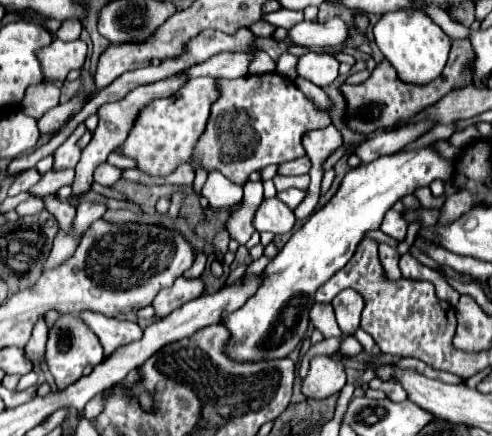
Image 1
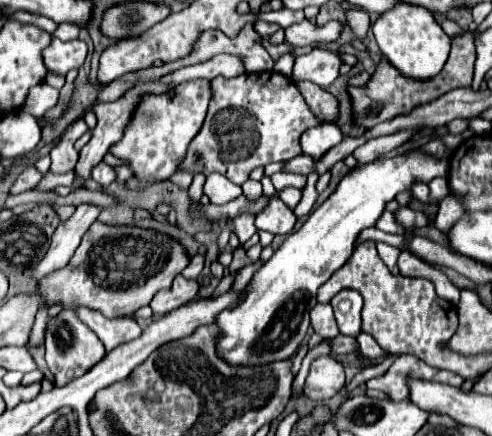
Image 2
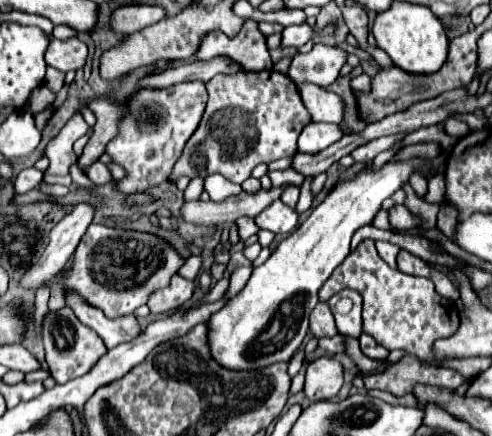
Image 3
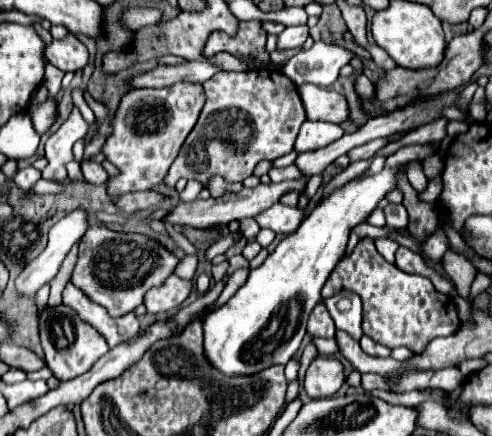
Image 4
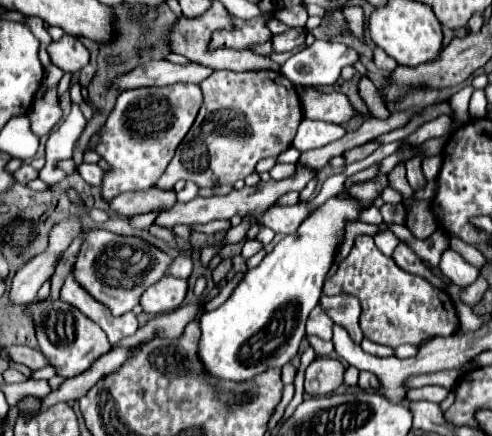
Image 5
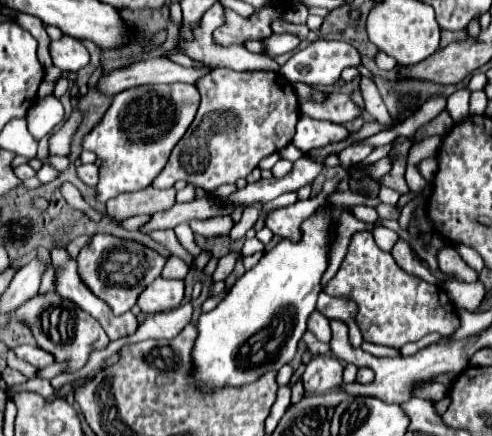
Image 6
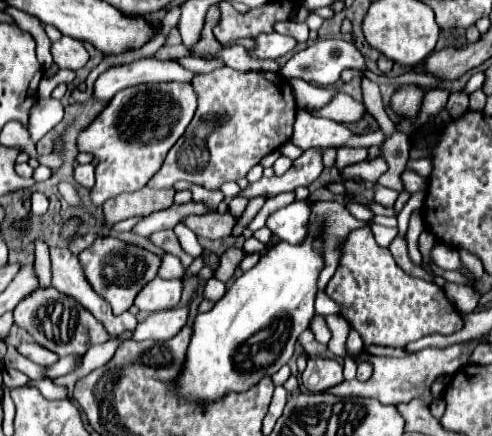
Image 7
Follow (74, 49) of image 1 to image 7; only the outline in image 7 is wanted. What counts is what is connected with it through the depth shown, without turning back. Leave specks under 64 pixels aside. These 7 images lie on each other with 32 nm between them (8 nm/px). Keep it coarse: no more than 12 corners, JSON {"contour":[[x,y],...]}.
{"contour":[[70,36],[52,44],[60,68],[80,70],[88,62],[84,44]]}

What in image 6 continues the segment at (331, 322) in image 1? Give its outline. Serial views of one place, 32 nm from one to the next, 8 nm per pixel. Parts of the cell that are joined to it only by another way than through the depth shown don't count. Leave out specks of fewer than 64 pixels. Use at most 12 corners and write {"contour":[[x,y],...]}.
{"contour":[[314,312],[308,330],[322,342],[330,342],[328,318]]}

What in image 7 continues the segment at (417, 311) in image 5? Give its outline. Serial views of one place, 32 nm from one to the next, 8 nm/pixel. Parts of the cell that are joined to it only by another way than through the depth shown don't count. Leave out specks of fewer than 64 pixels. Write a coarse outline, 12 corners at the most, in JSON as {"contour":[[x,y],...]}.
{"contour":[[356,228],[326,294],[364,344],[464,326],[444,290]]}

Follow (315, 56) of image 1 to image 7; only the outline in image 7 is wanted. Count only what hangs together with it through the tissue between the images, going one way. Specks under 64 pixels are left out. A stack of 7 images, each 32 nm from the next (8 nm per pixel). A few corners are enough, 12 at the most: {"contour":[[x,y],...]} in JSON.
{"contour":[[326,38],[296,52],[284,78],[320,86],[338,82],[342,70],[368,70],[360,50]]}

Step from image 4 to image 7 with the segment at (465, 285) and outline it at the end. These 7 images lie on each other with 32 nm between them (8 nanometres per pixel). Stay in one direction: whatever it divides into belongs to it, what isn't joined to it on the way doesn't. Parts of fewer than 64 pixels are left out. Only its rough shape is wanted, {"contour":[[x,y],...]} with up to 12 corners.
{"contour":[[436,244],[430,258],[442,270],[460,270],[472,278],[462,266],[456,248]]}

